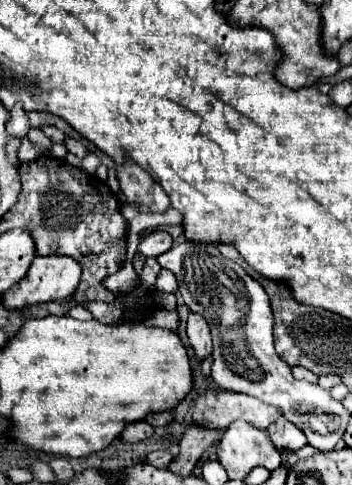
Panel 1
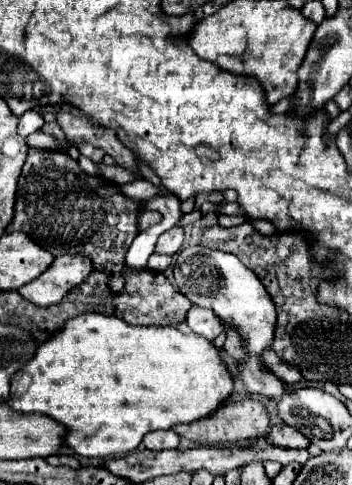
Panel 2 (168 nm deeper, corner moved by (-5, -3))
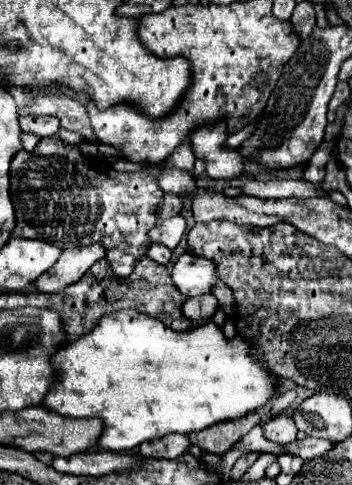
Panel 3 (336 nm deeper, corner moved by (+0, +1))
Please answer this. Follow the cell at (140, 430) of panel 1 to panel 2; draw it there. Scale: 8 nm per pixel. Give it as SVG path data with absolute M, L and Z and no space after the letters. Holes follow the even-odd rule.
M156 430L154 434L146 434L142 444L146 450L152 450L152 452L176 450L180 444L180 436L174 430Z

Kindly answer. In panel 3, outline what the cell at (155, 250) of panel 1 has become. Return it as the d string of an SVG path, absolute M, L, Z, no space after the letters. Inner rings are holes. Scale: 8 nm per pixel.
M173 216L167 220L157 220L155 228L151 230L151 240L165 244L167 248L175 248L185 232L185 220L183 216Z

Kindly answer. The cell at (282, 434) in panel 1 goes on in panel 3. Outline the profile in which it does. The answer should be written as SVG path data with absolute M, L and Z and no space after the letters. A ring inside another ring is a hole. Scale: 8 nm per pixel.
M285 414L275 416L269 422L265 422L263 432L265 432L265 438L269 438L271 442L277 442L277 444L289 444L289 442L297 440L295 422L291 416L285 416Z

